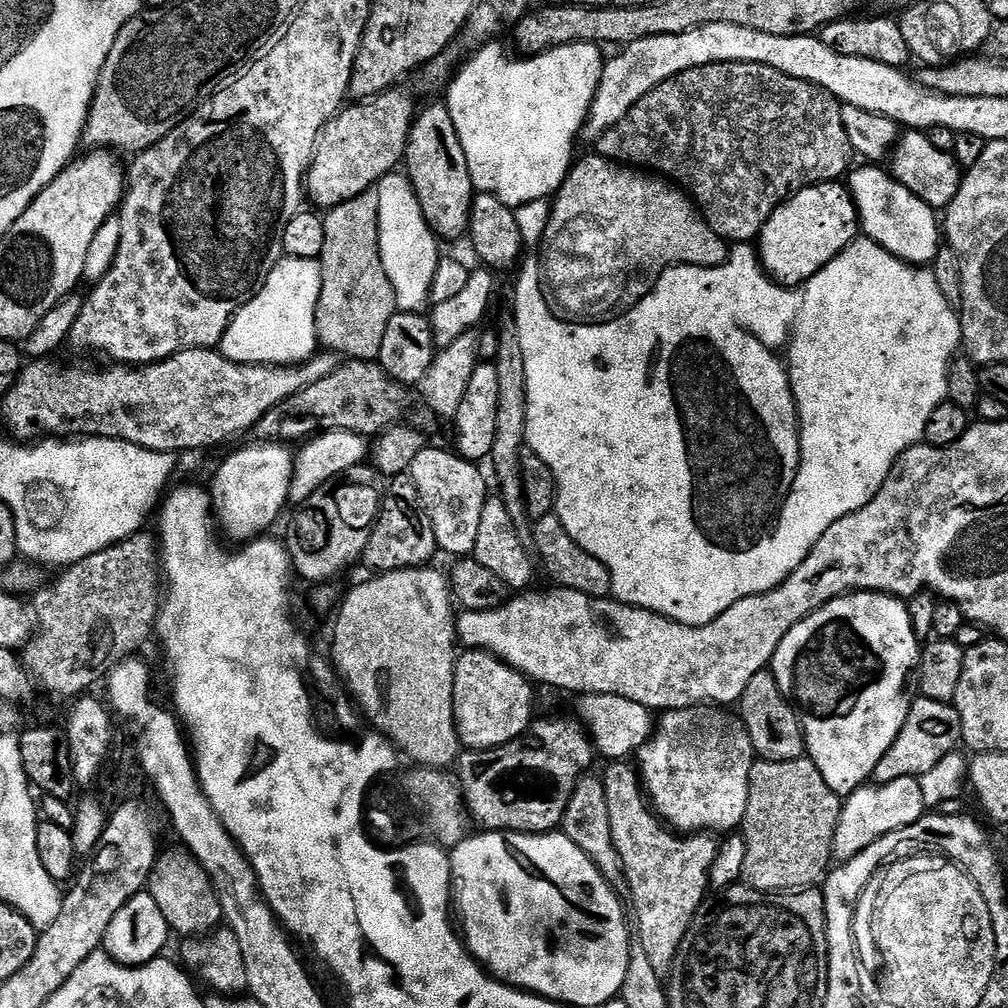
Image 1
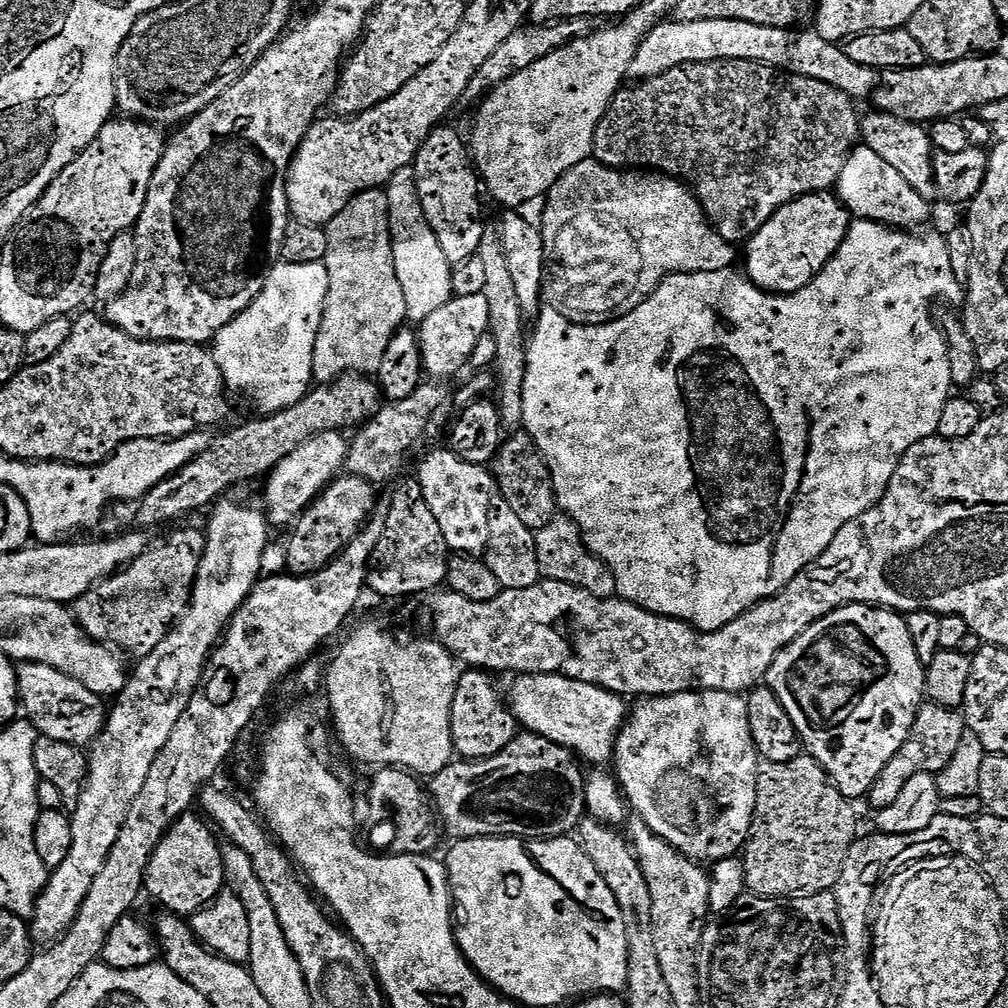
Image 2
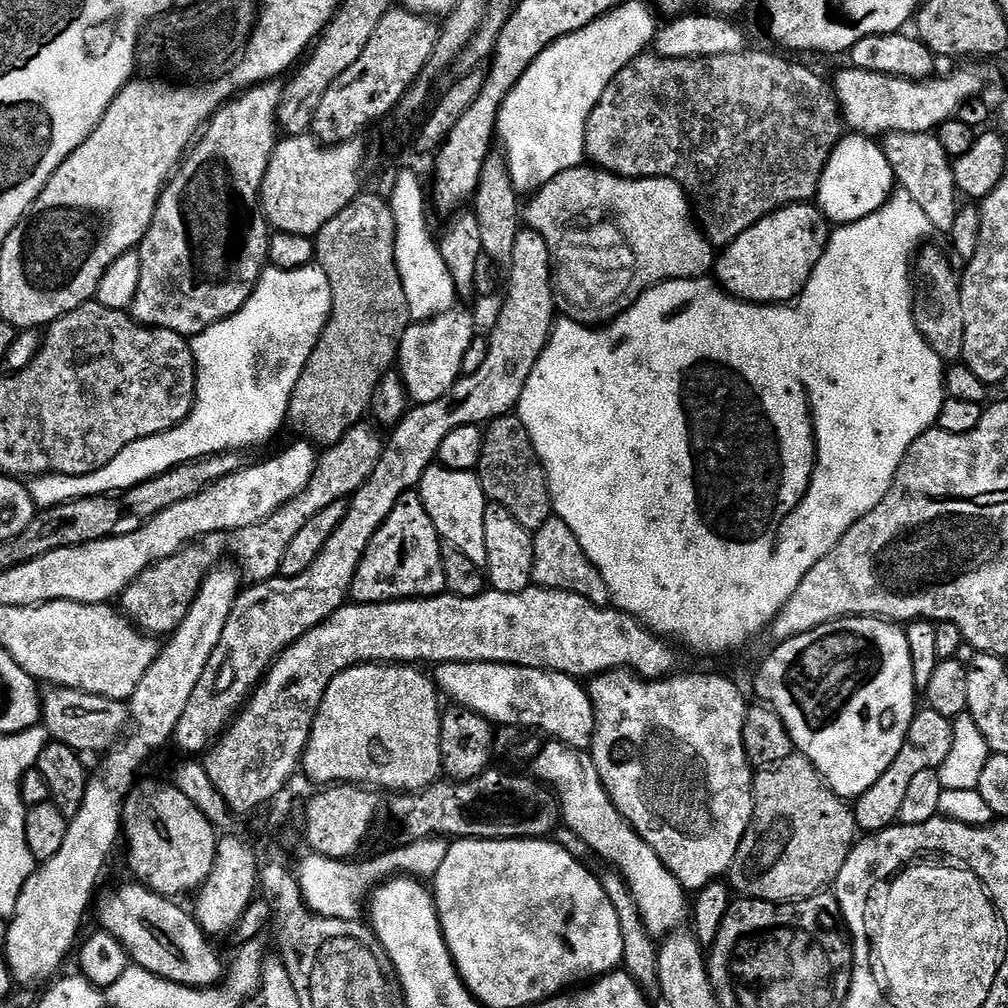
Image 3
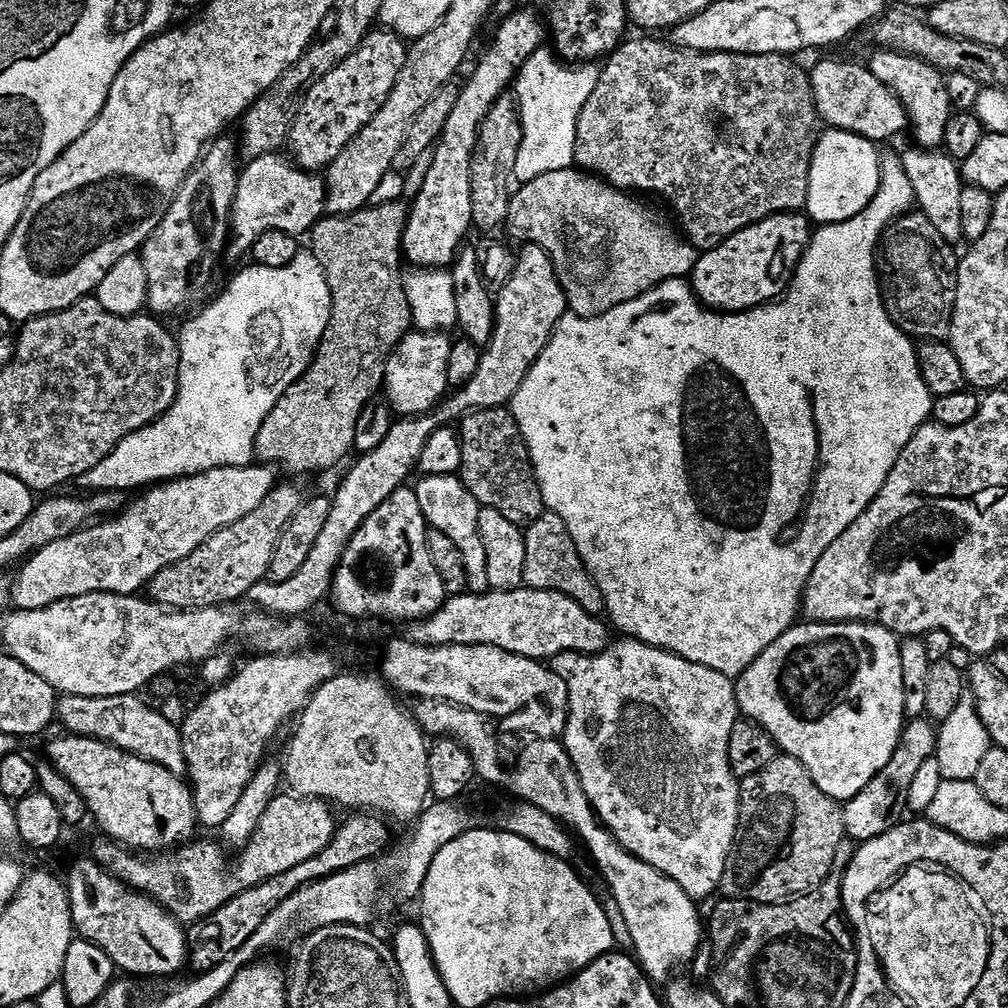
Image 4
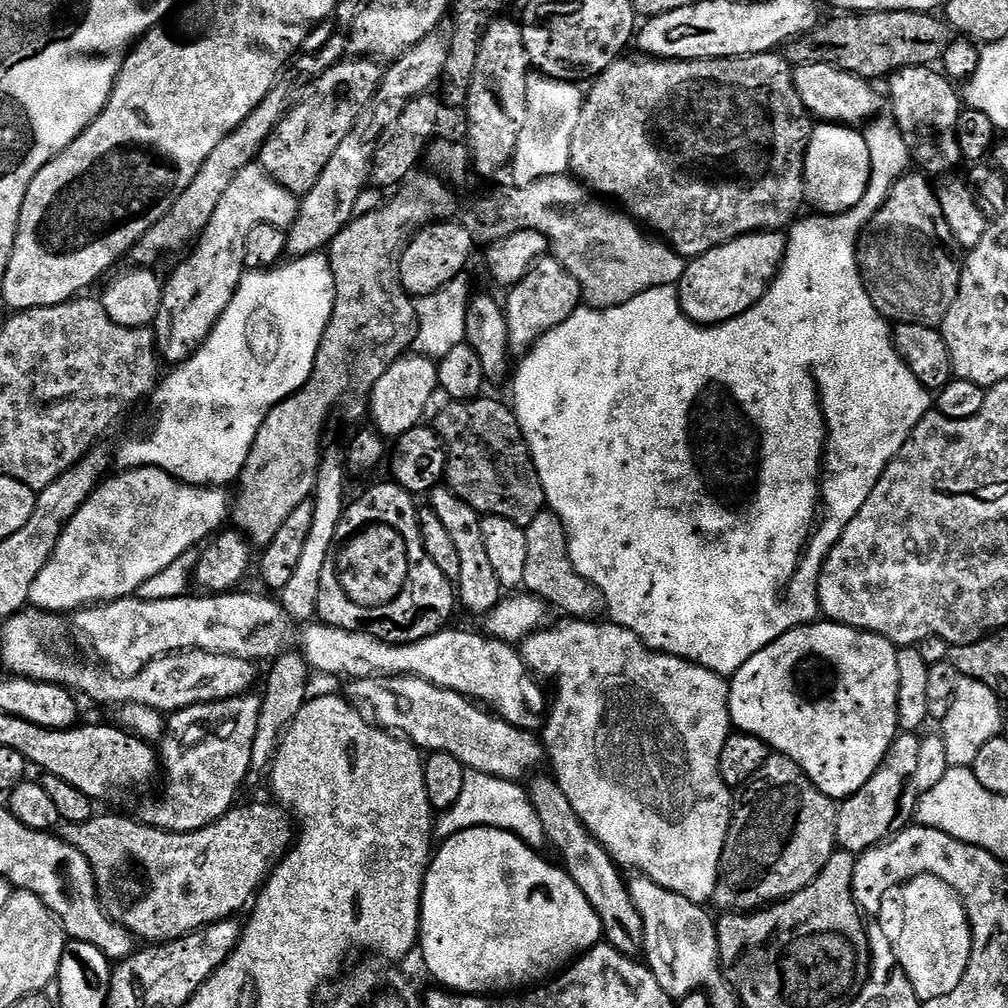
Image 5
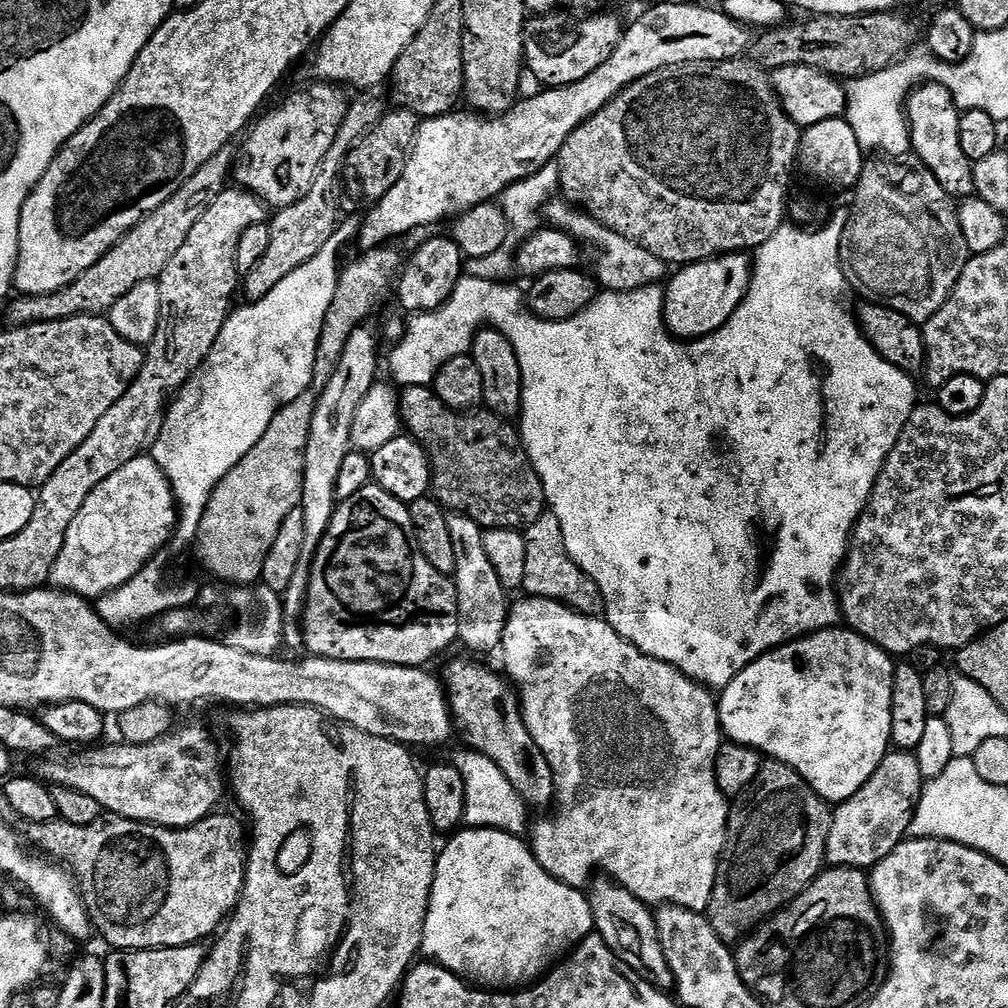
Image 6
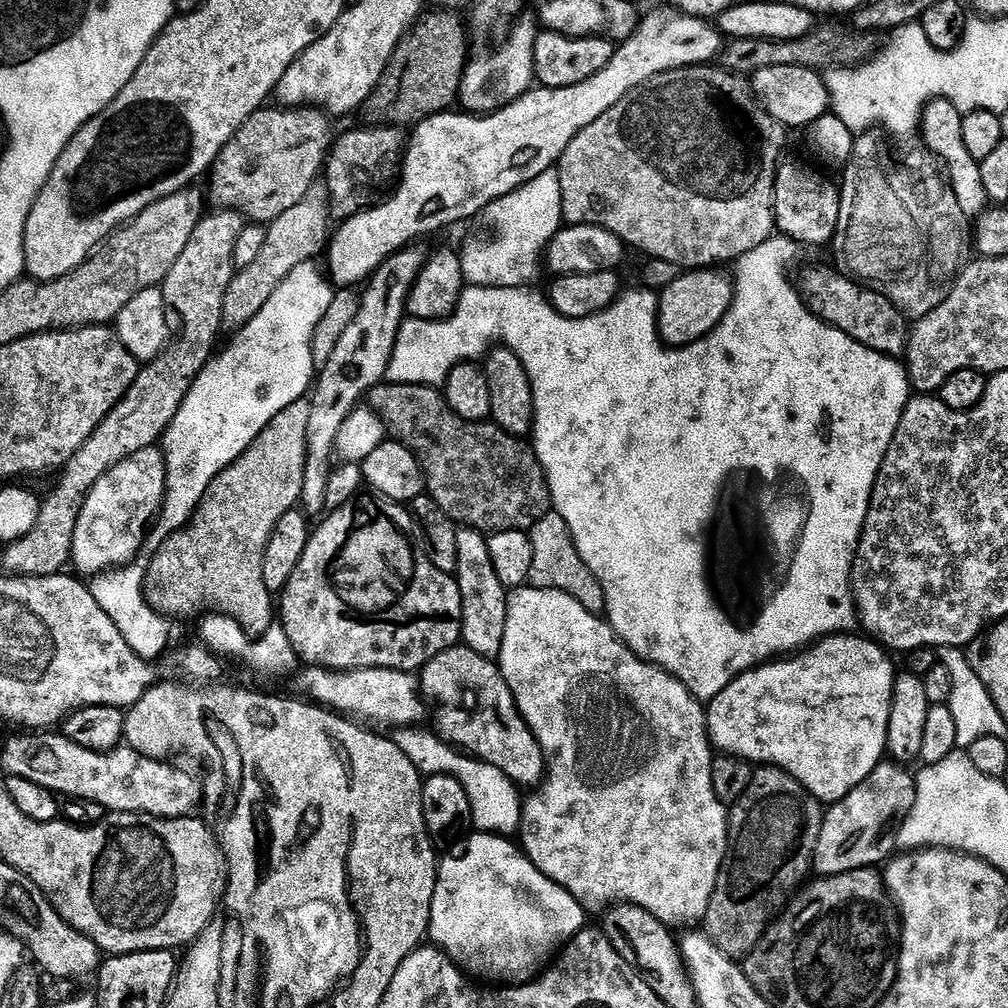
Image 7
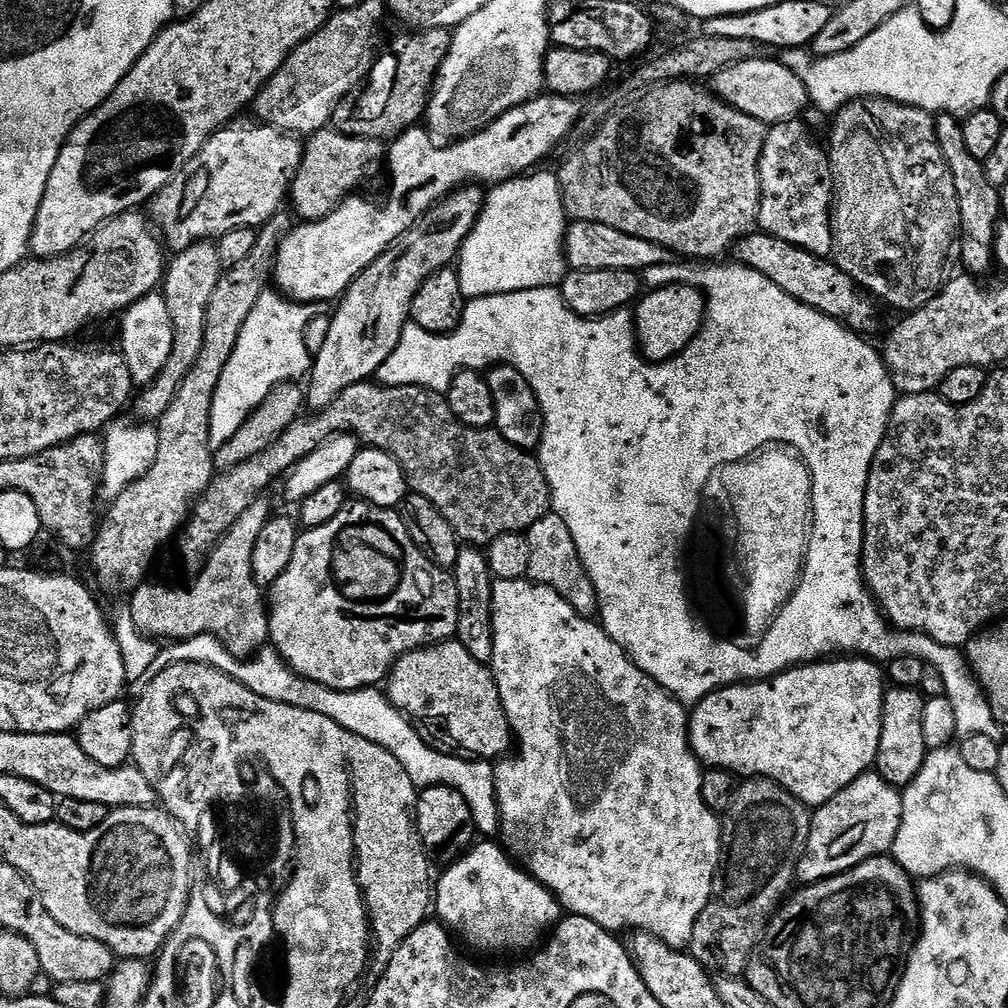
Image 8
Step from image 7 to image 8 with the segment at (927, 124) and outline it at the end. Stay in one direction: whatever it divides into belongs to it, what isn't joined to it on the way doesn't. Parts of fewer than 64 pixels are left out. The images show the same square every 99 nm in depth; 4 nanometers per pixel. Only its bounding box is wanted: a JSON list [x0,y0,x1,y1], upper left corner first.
[936,114,1001,278]

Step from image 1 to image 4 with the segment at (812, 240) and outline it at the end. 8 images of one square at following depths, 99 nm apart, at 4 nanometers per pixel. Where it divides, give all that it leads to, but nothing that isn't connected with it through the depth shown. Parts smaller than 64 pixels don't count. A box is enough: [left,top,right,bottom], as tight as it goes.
[690,212,813,314]

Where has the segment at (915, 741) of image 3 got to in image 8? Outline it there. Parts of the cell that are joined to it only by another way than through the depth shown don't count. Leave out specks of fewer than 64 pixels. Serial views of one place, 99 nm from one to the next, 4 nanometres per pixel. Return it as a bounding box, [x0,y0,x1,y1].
[796,770,904,886]

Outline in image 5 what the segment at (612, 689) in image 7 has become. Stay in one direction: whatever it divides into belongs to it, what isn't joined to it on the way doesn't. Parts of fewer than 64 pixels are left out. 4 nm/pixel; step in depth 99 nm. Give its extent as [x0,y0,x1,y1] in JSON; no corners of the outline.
[522,618,734,906]

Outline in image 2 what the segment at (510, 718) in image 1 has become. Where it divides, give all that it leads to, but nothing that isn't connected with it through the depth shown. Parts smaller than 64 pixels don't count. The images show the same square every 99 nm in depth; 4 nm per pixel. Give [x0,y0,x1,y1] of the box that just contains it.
[449,670,510,760]

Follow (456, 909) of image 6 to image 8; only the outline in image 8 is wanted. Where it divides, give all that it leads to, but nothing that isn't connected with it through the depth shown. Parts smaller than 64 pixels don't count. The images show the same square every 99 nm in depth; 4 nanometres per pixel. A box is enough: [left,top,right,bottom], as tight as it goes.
[434,843,562,952]

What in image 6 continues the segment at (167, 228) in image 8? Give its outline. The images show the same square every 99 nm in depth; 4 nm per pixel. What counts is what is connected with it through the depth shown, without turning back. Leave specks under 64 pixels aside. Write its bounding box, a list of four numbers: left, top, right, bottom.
[235,82,350,210]

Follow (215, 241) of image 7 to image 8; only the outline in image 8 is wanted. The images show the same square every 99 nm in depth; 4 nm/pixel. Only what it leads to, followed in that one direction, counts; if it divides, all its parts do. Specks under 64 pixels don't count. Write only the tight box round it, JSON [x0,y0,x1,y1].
[134,242,221,422]

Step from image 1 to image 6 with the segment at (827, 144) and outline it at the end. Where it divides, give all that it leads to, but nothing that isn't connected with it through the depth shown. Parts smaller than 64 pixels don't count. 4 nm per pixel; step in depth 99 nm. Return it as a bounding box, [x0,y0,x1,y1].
[558,68,802,266]

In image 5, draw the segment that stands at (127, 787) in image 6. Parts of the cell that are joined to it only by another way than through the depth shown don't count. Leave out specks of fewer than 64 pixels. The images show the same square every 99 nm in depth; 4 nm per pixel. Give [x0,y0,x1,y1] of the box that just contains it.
[143,694,260,832]

